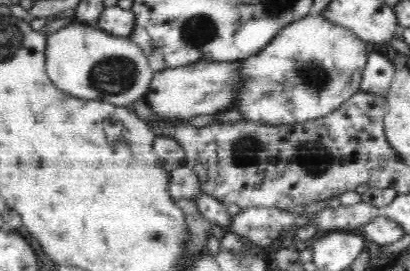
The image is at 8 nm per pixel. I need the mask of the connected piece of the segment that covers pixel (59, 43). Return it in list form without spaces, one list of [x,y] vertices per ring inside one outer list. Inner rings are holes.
[[[77,21],[46,36],[45,71],[55,86],[70,96],[123,107],[145,98],[154,76],[146,55],[133,40]]]

